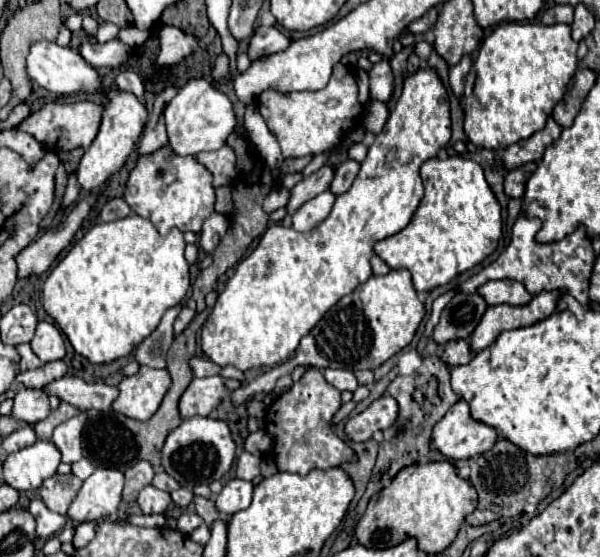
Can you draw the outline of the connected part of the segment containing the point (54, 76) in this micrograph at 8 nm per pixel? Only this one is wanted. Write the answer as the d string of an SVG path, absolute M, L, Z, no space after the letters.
M36 41L30 45L30 51L26 55L26 69L28 69L28 77L36 87L44 87L52 93L58 95L68 95L68 93L76 93L76 91L86 91L86 93L94 93L100 87L100 77L94 71L94 67L90 67L78 51L70 49L70 47L60 47L54 41Z

